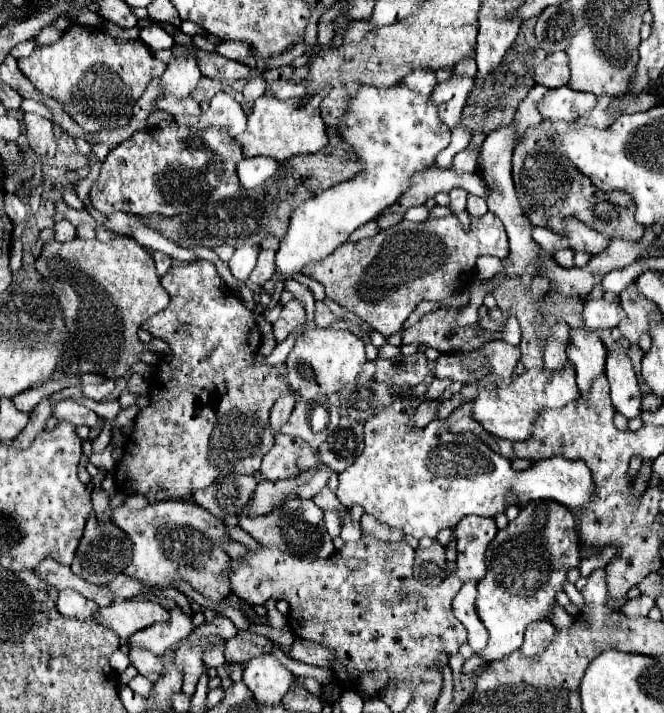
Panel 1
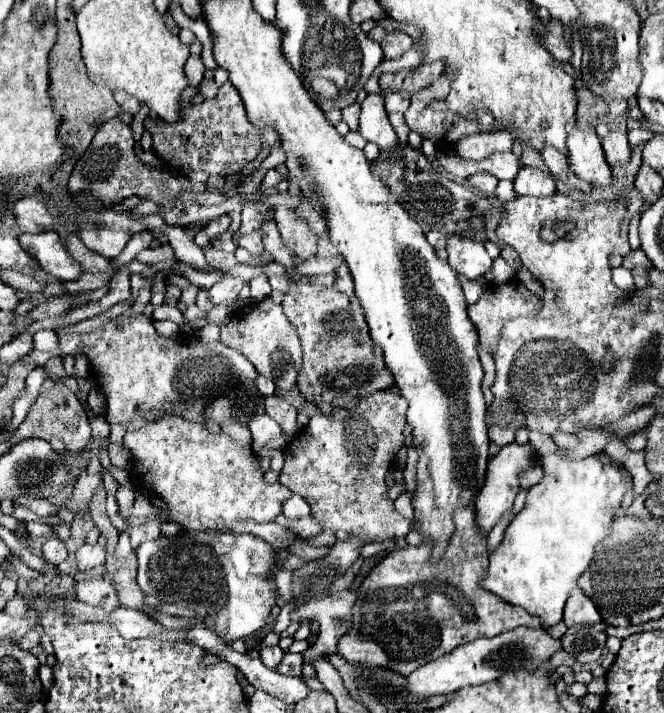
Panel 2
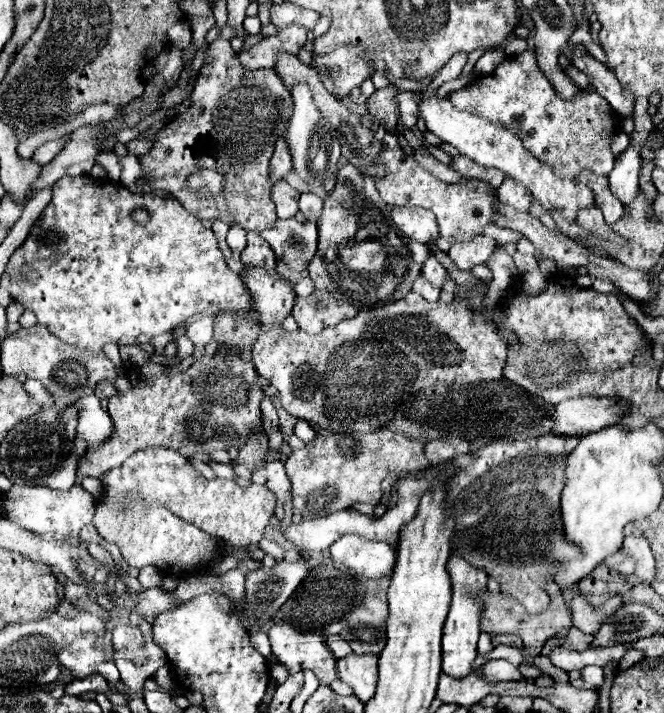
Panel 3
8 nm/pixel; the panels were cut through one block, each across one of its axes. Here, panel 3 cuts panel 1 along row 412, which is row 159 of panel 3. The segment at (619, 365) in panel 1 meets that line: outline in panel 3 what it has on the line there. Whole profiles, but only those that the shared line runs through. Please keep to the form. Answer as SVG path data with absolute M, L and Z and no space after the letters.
M626 148L622 158L614 164L614 170L608 174L610 190L622 204L630 204L640 194L638 184L638 172L640 172L640 152L634 148Z

